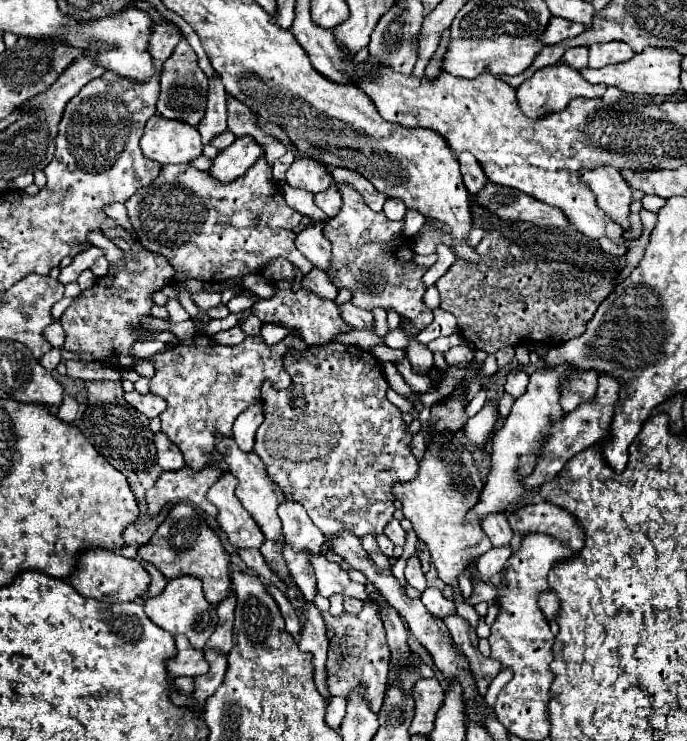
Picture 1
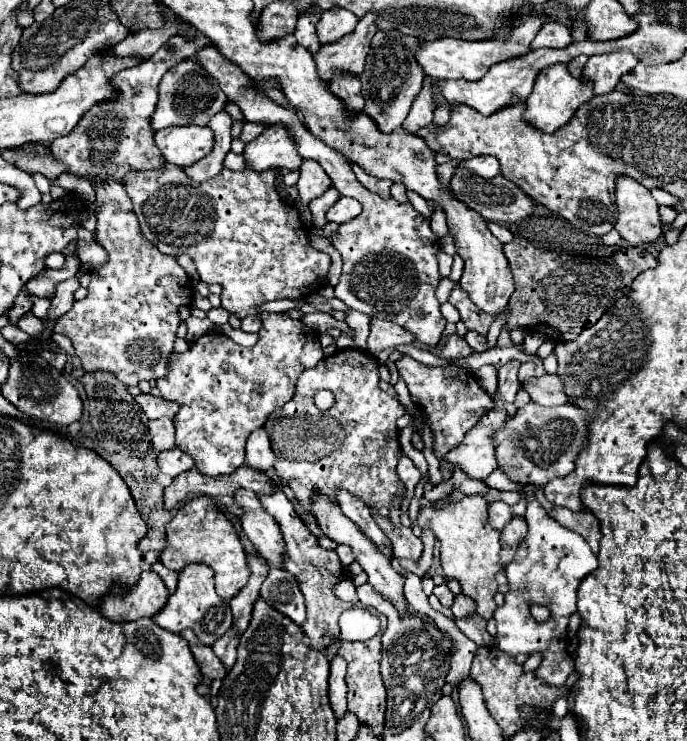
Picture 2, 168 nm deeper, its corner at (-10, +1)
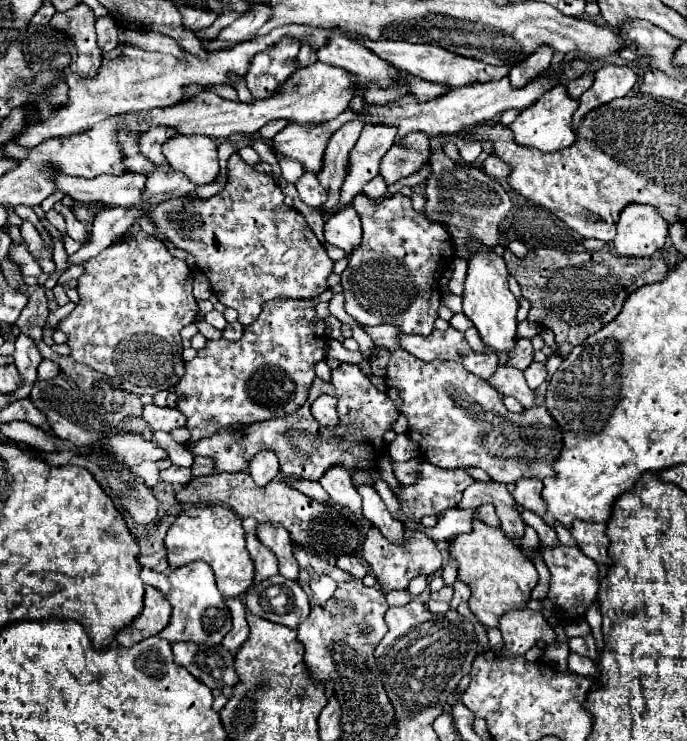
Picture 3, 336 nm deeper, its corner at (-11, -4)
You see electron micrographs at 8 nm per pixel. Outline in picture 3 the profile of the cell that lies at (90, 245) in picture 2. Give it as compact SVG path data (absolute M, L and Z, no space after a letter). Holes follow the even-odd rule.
M55 202L53 210L57 210L57 212L65 218L65 222L67 222L67 232L69 232L71 238L75 238L75 240L85 240L85 226L83 226L81 222L77 222L77 218L73 216L73 212L71 212L69 206L65 206L65 204L61 204L61 202Z

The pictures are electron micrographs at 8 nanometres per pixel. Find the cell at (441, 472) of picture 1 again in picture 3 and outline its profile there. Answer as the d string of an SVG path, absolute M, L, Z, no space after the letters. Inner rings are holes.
M473 520L473 532L457 536L449 544L451 556L459 562L459 580L471 588L469 606L475 618L489 628L497 628L499 618L507 612L523 610L531 600L531 590L537 586L537 570L523 552L503 536L501 528L491 528L481 520Z

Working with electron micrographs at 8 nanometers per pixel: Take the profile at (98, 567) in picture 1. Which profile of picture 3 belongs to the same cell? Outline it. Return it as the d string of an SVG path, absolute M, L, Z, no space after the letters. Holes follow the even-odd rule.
M145 586L143 612L133 620L131 626L119 630L115 640L119 646L131 648L139 640L145 640L147 636L157 636L169 624L169 618L171 618L171 604L167 602L167 598L159 590Z

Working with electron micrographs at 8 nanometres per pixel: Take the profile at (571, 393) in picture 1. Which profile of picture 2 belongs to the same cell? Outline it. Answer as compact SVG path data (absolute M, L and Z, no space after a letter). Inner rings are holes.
M556 373L552 375L542 375L534 379L526 379L524 389L530 393L532 401L542 403L544 407L558 407L558 405L568 405L572 399L566 395L562 387L562 379L558 379Z

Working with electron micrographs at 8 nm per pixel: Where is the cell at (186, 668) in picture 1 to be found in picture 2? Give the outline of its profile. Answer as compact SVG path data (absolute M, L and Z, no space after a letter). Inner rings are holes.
M186 629L180 635L190 643L190 651L192 651L192 655L194 655L198 667L200 667L200 673L206 679L224 679L226 677L226 669L224 669L222 661L212 653L210 647L206 647L206 645L202 645L198 641L198 637L194 635L194 631Z

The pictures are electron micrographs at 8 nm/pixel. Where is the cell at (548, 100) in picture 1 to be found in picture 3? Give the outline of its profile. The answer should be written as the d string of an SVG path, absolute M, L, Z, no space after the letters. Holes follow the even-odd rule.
M563 84L553 86L531 108L523 110L513 120L513 124L509 124L509 130L515 136L515 142L521 146L527 146L527 148L531 146L531 148L543 150L543 152L555 152L555 150L563 150L563 148L571 146L575 142L575 134L571 130L571 118L573 118L573 112L577 110L577 102L579 100L569 98Z

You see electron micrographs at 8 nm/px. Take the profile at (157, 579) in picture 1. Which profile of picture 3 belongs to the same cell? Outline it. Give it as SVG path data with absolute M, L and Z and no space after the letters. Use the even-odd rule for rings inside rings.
M143 568L143 570L141 570L141 580L143 580L143 584L157 588L161 594L165 594L165 592L169 590L167 574L159 574L159 572L153 572L153 570L149 570L149 568Z

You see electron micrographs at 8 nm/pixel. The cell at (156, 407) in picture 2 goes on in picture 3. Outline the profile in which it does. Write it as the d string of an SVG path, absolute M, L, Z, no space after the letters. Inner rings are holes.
M155 404L143 408L143 418L153 430L163 430L163 432L171 432L175 428L185 426L185 416L179 410L175 410L175 408L159 408Z

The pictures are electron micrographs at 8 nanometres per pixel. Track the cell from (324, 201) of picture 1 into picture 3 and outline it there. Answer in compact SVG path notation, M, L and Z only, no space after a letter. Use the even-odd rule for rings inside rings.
M347 206L325 220L325 242L341 248L345 254L361 244L361 220L353 206Z

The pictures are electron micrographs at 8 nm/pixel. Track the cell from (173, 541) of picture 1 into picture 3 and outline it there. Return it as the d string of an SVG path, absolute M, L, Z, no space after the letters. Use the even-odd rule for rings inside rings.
M191 506L189 510L181 512L167 530L165 548L169 568L179 568L193 560L205 560L213 568L217 588L225 598L243 596L253 584L255 564L245 548L245 532L241 526L241 518L225 506Z

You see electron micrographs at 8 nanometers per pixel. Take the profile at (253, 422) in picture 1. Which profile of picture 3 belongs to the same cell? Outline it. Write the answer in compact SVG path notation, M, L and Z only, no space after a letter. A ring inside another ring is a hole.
M261 450L249 464L249 474L253 476L255 484L265 486L271 480L275 480L275 476L279 474L279 462L277 456L271 450Z

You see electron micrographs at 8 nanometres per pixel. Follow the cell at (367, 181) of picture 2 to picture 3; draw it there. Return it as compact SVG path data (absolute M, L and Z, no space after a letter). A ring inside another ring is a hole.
M375 176L375 178L367 184L367 188L363 188L363 194L369 196L369 198L381 198L383 192L385 192L385 188L387 188L385 180L383 180L381 176Z

